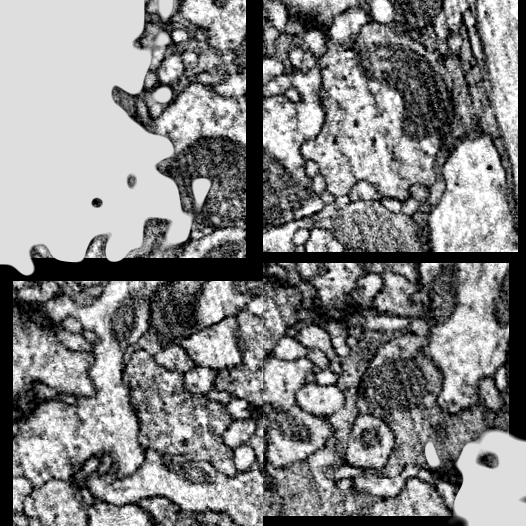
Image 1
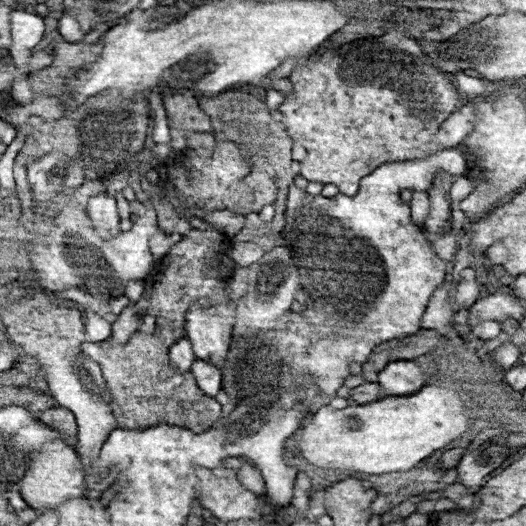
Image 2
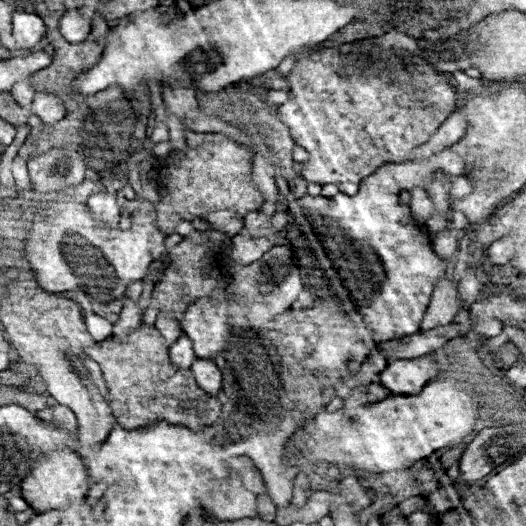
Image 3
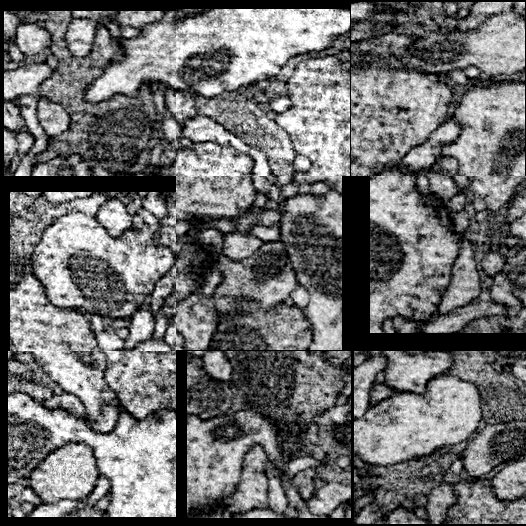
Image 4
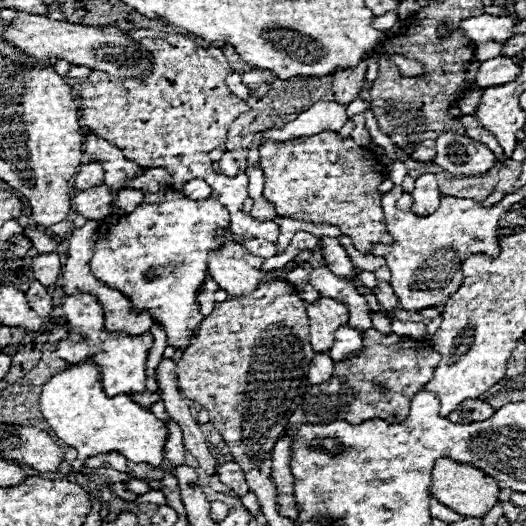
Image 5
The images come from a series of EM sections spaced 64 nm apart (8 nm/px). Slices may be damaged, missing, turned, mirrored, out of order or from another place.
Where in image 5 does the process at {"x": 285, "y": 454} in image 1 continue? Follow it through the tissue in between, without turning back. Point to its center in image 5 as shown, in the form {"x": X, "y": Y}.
{"x": 426, "y": 268}

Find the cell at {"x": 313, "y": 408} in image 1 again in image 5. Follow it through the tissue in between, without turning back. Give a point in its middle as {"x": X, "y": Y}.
{"x": 426, "y": 197}

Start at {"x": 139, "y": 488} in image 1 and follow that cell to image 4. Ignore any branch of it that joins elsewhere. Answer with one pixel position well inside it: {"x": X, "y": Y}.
{"x": 56, "y": 347}

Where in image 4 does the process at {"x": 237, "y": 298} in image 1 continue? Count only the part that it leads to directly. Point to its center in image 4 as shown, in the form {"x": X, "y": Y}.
{"x": 268, "y": 277}

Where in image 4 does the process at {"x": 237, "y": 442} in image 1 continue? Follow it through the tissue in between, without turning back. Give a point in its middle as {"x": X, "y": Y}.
{"x": 140, "y": 328}

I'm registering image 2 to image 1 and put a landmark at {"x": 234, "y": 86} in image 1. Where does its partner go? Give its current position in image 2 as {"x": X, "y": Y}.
{"x": 432, "y": 238}

